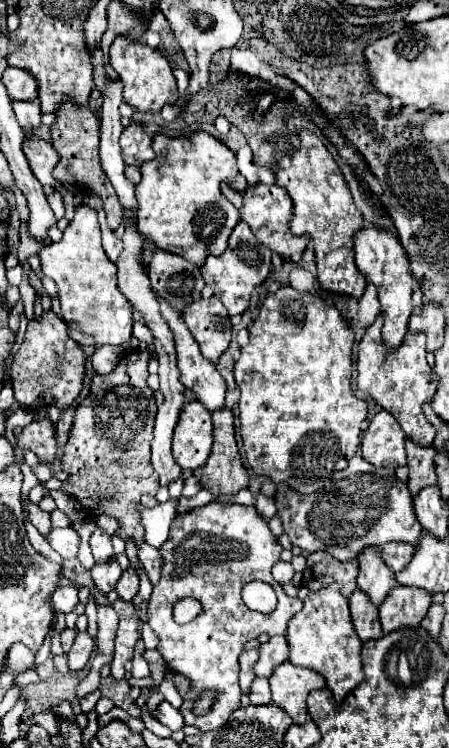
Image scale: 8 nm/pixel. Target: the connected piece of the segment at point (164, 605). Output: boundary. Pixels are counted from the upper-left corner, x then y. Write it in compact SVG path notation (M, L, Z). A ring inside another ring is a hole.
M211 501L209 505L177 513L171 523L169 539L159 549L161 553L161 579L153 585L149 599L149 625L159 637L157 651L167 661L169 669L191 679L189 699L181 705L185 725L195 725L199 731L213 731L227 723L229 715L239 707L239 655L243 645L257 639L261 633L279 635L287 631L289 619L301 611L299 597L287 597L281 585L271 577L271 567L279 561L283 547L269 531L267 521L255 511L237 503ZM249 581L265 581L277 593L277 609L273 613L251 611L243 599L241 589ZM185 597L197 599L203 611L187 625L173 621L173 605ZM203 691L215 693L213 707L197 717L193 715L195 701Z

